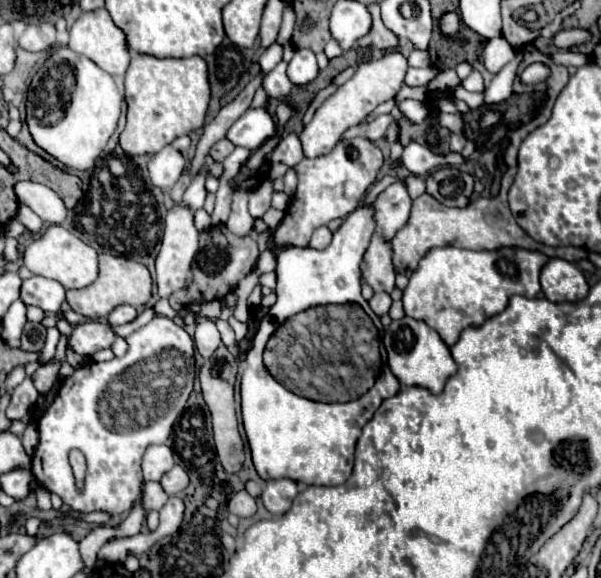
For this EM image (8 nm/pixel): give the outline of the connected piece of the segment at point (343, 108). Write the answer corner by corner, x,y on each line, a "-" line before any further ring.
387,51
381,59
377,61
369,61
369,63
361,63
355,71
355,75
341,85
315,113
313,121
305,125
303,133
301,133
301,143
303,143
303,153
309,159
321,157
321,155
329,155
331,149
339,143
339,139
343,137
343,133
353,127
359,125
361,121
367,119
367,115
383,101
391,101
395,99
395,95
399,93
399,89
403,87
405,81
405,73
407,73
407,59
399,53
399,51

